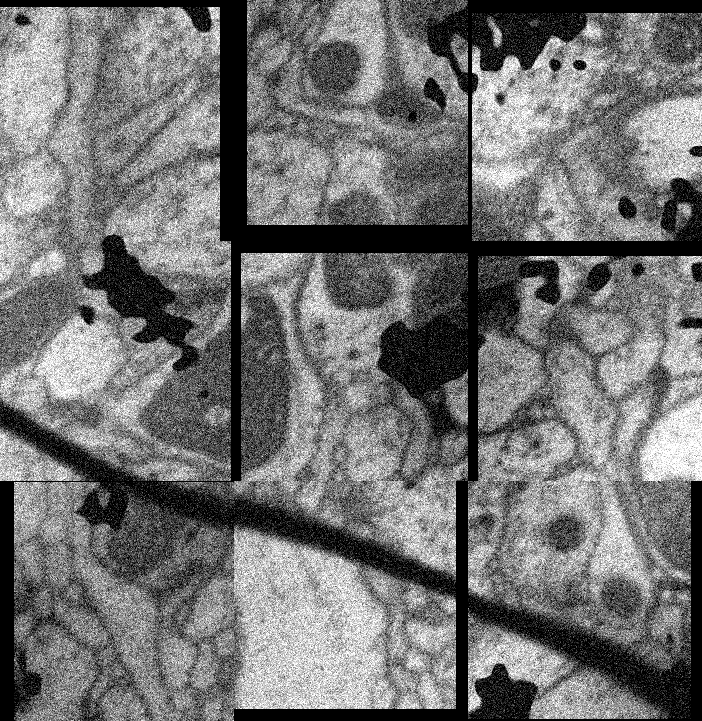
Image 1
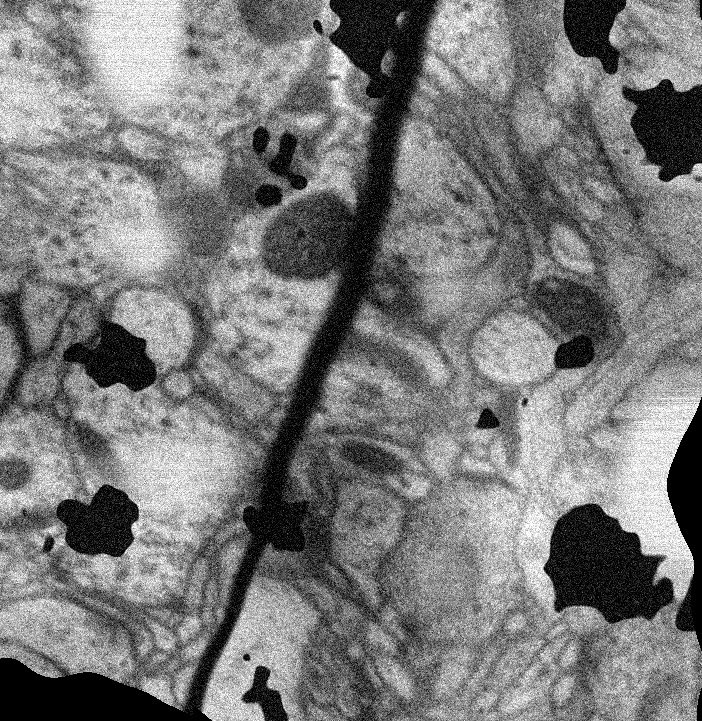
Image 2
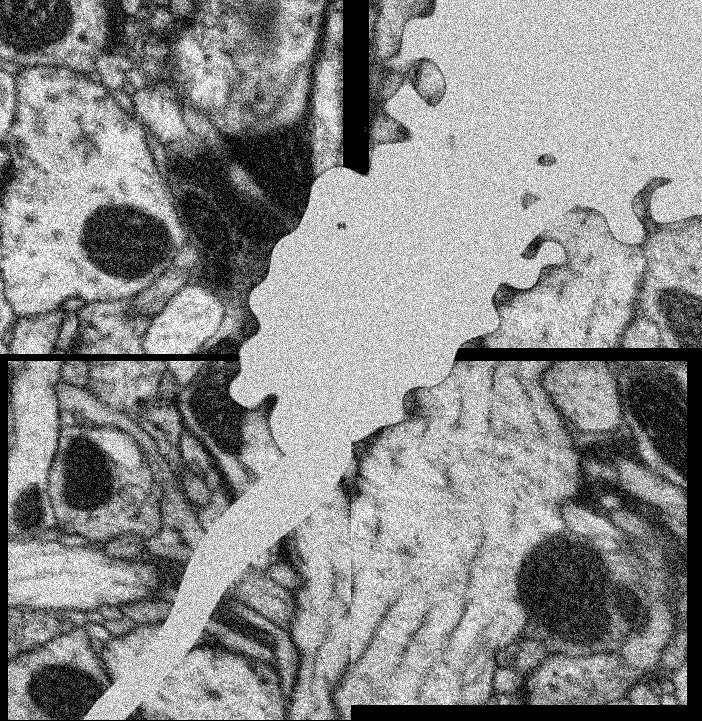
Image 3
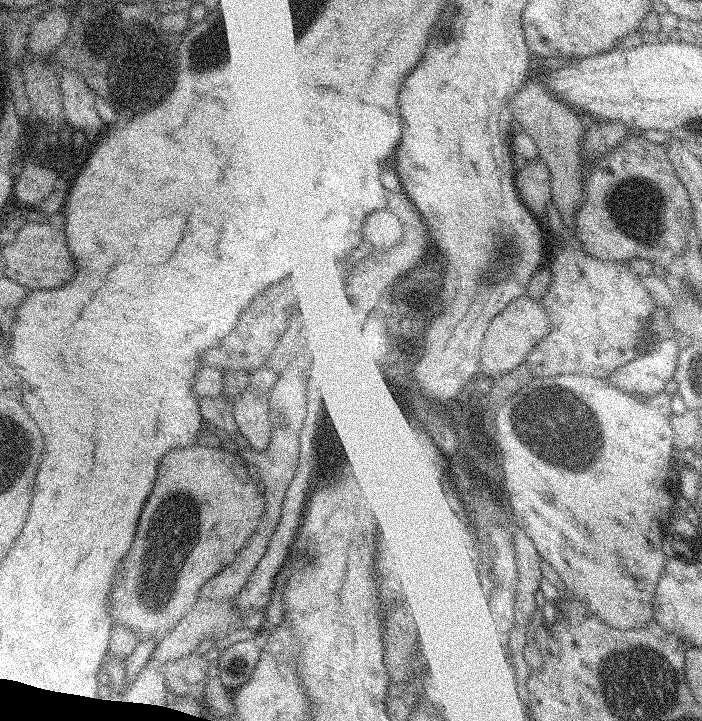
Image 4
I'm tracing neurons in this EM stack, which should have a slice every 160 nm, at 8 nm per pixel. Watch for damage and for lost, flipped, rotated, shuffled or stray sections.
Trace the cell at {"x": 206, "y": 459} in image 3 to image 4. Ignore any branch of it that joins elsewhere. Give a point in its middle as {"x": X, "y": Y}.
{"x": 533, "y": 181}

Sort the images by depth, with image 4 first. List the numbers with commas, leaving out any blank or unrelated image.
4, 3, 1, 2

